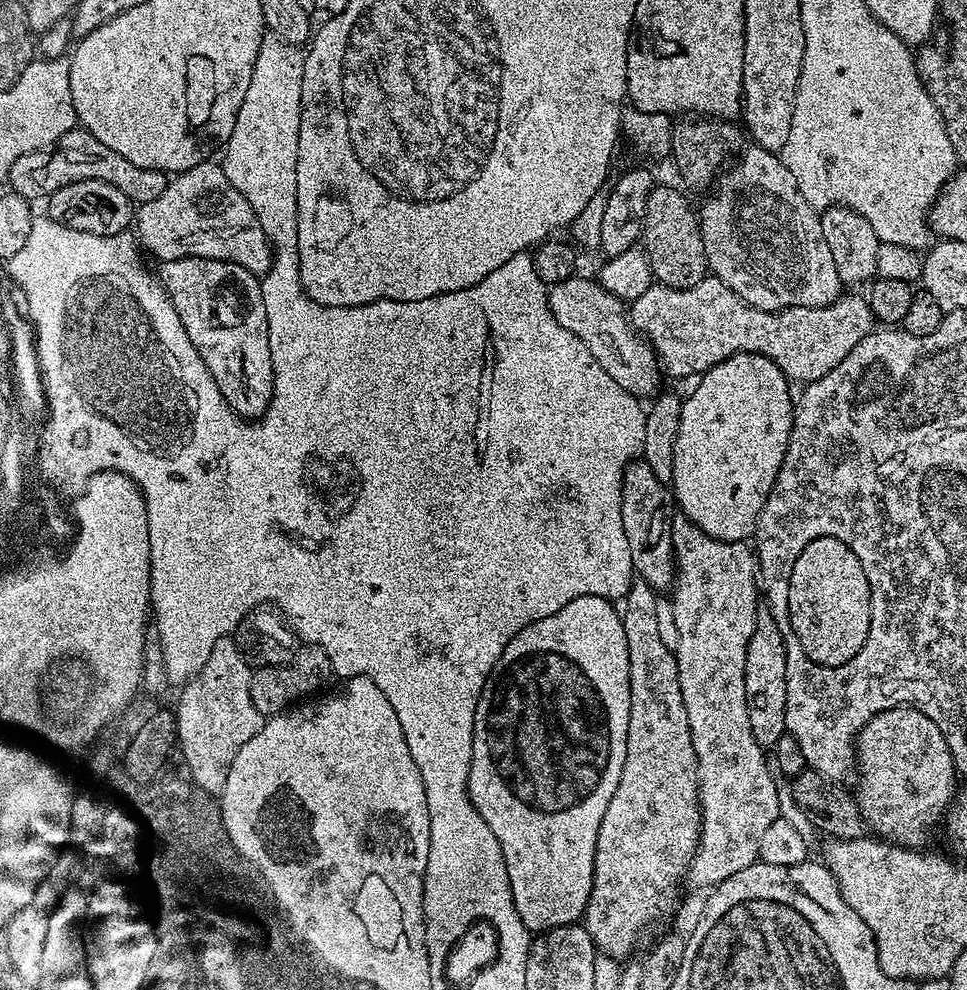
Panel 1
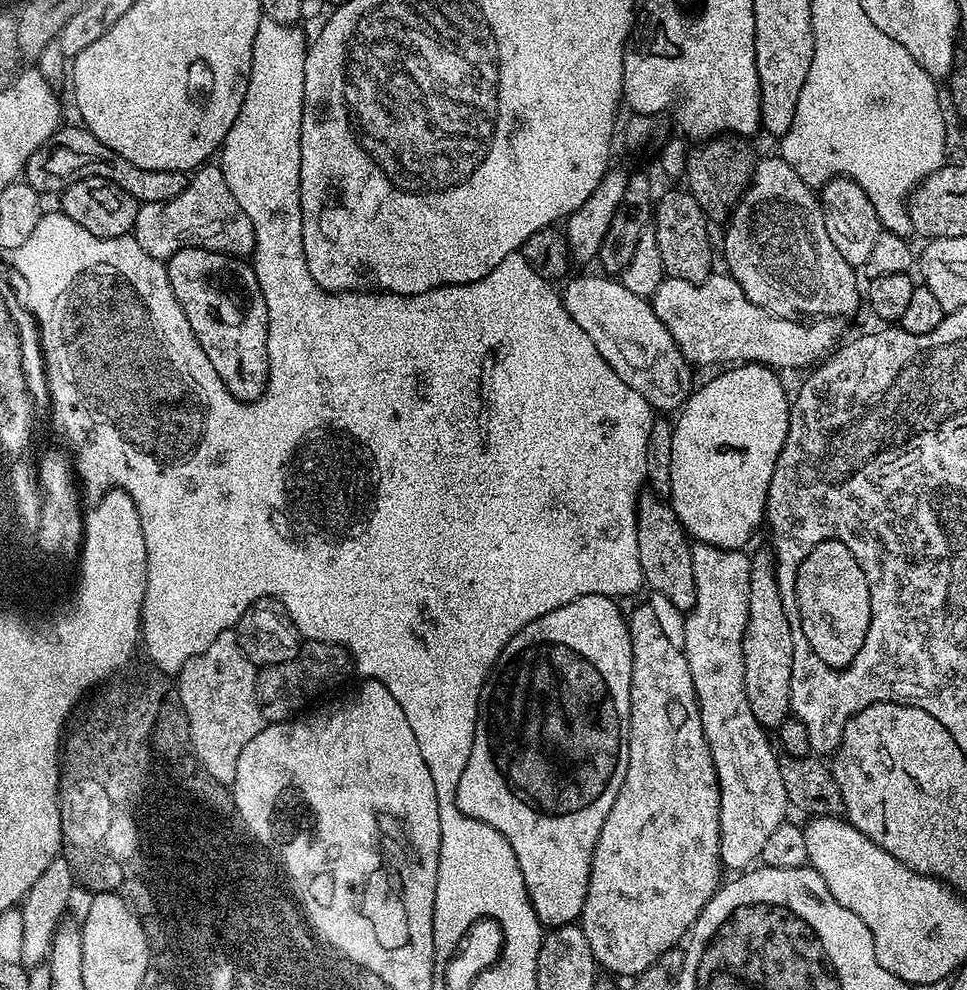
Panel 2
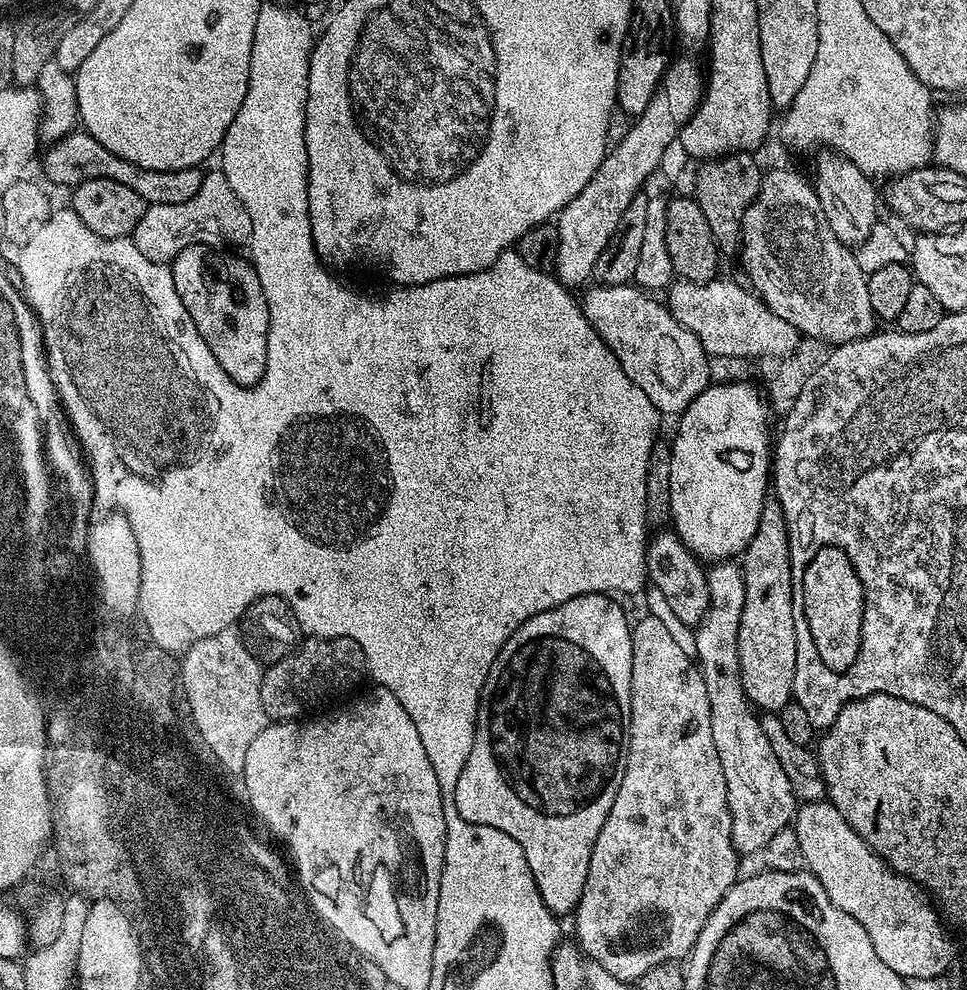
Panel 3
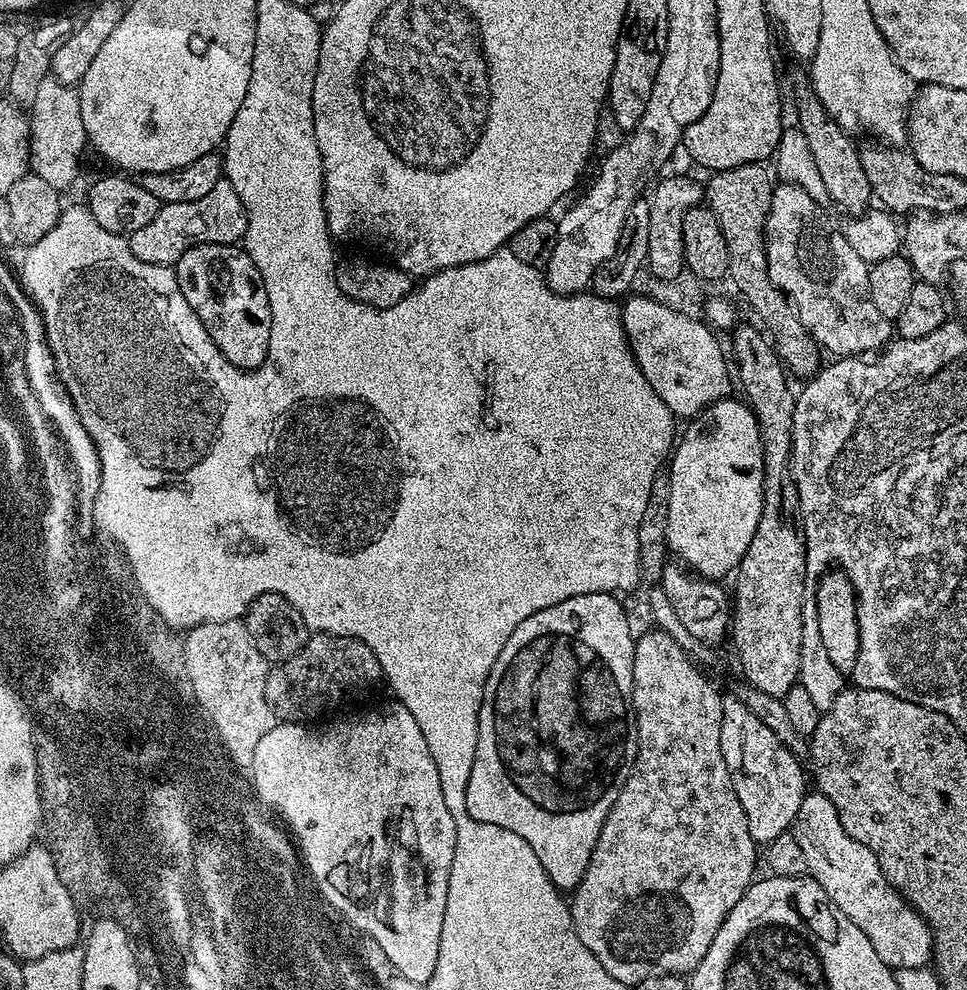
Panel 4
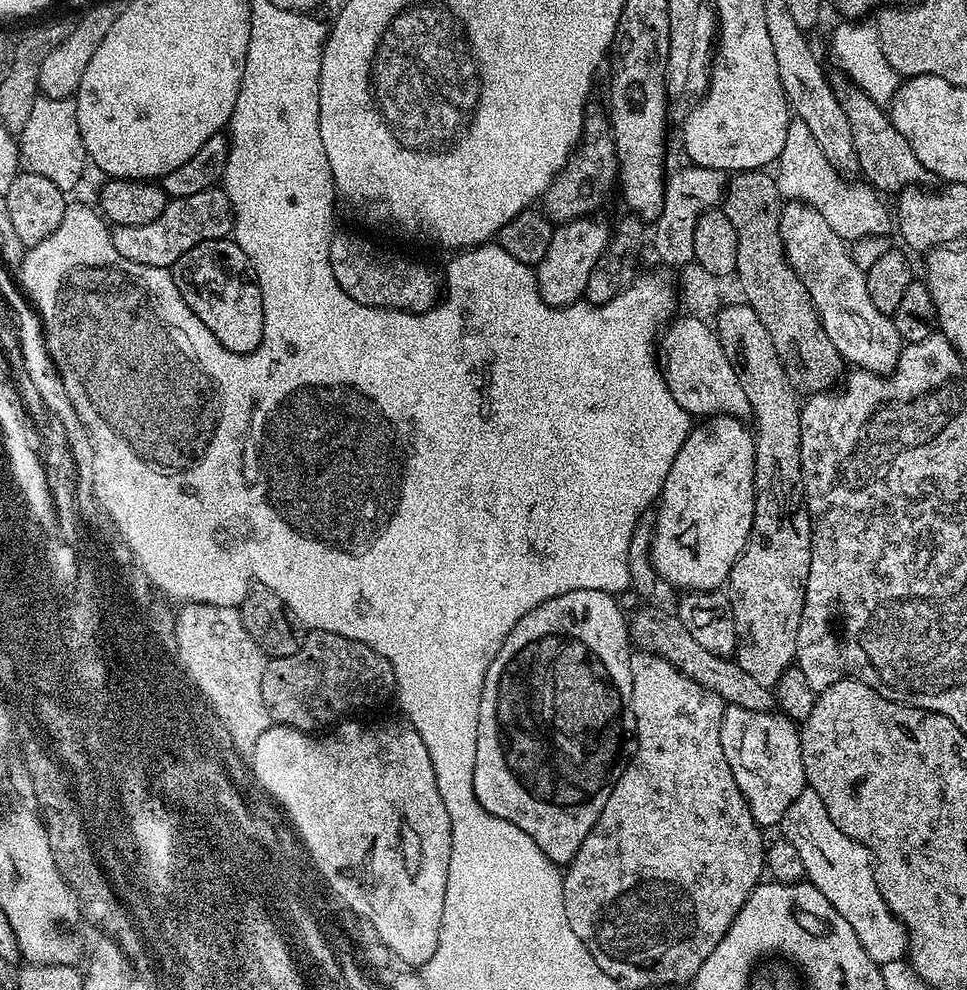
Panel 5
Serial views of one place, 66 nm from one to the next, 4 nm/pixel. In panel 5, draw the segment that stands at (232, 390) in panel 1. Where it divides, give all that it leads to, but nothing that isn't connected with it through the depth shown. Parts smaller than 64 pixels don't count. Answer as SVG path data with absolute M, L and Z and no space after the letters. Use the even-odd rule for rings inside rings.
M235 239L207 240L182 254L171 269L178 294L196 315L197 321L206 326L209 337L219 347L244 356L262 342L262 294L260 283L248 261L248 255L236 244Z

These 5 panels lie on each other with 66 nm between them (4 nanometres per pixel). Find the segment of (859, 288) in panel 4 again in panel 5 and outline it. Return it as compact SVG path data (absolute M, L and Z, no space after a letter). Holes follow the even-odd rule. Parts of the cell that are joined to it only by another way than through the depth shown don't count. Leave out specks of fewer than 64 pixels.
M789 200L781 207L780 233L788 264L806 286L812 304L816 307L820 324L826 330L826 338L830 338L830 342L834 342L838 354L849 365L865 372L881 374L893 372L896 369L902 347L900 335L894 326L891 315L878 310L878 306L874 306L874 301L866 290L865 269L856 265L851 247L838 234L834 234L833 228L828 225L826 218L822 218L822 214L818 214L818 210L797 200Z

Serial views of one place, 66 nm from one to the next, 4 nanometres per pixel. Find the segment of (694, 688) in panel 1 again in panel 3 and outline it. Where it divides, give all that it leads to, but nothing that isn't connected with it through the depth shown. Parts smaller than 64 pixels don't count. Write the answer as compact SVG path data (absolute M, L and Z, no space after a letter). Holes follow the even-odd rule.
M716 562L707 569L708 589L710 590L710 606L708 613L694 631L697 640L697 654L700 673L704 675L706 698L710 700L710 730L714 730L714 746L718 746L718 758L722 762L722 774L728 787L728 809L732 815L732 841L737 853L752 852L758 854L778 834L778 830L789 827L793 823L798 807L795 794L790 790L790 778L782 770L778 758L774 758L774 750L770 750L770 742L766 742L766 734L762 734L760 717L754 711L744 694L739 675L735 671L724 676L724 628L734 630L738 622L742 622L742 602L746 602L744 575L740 564L736 562Z

